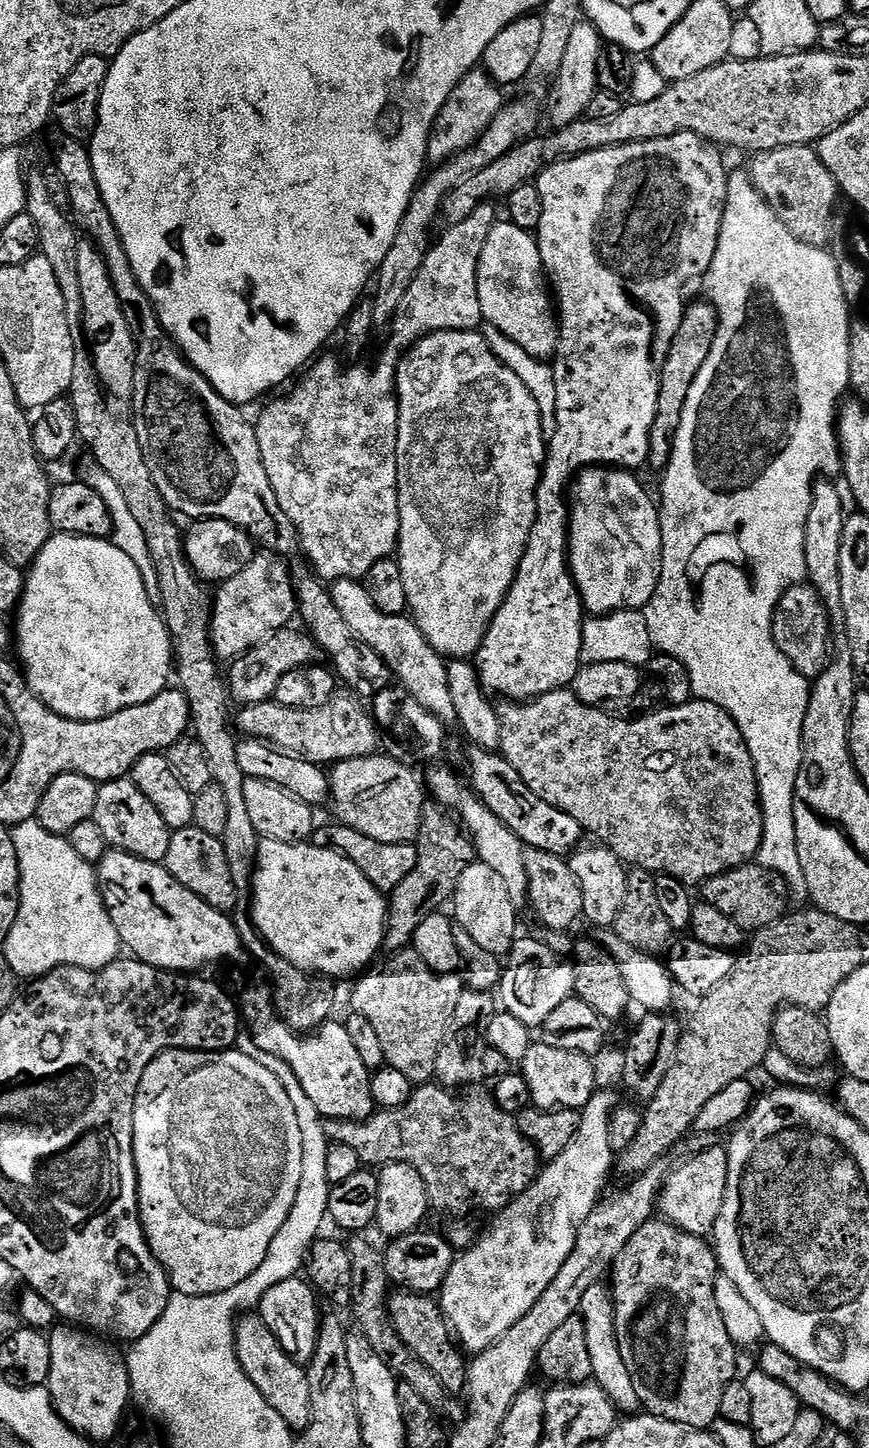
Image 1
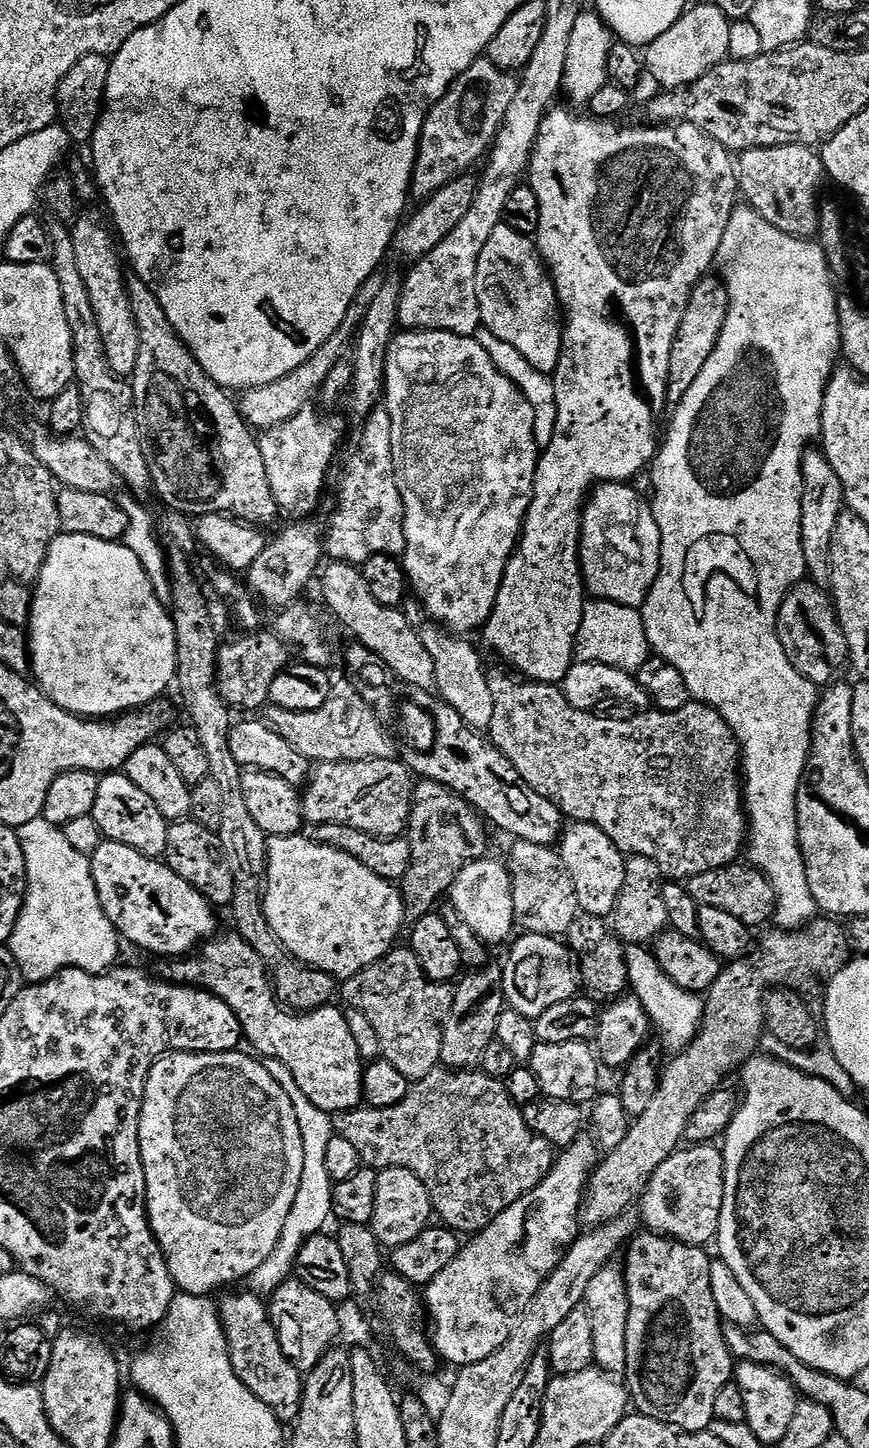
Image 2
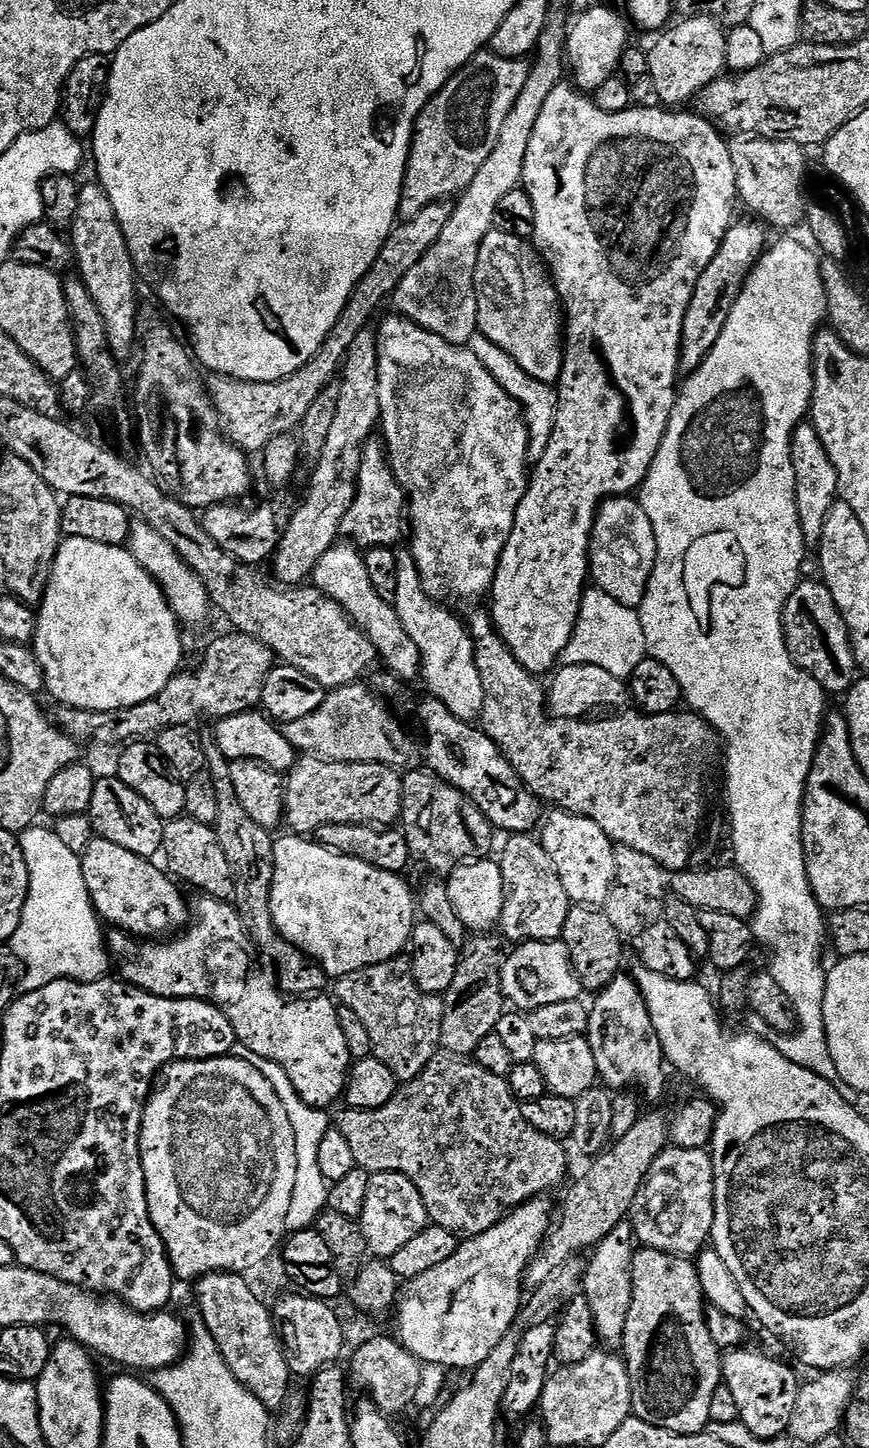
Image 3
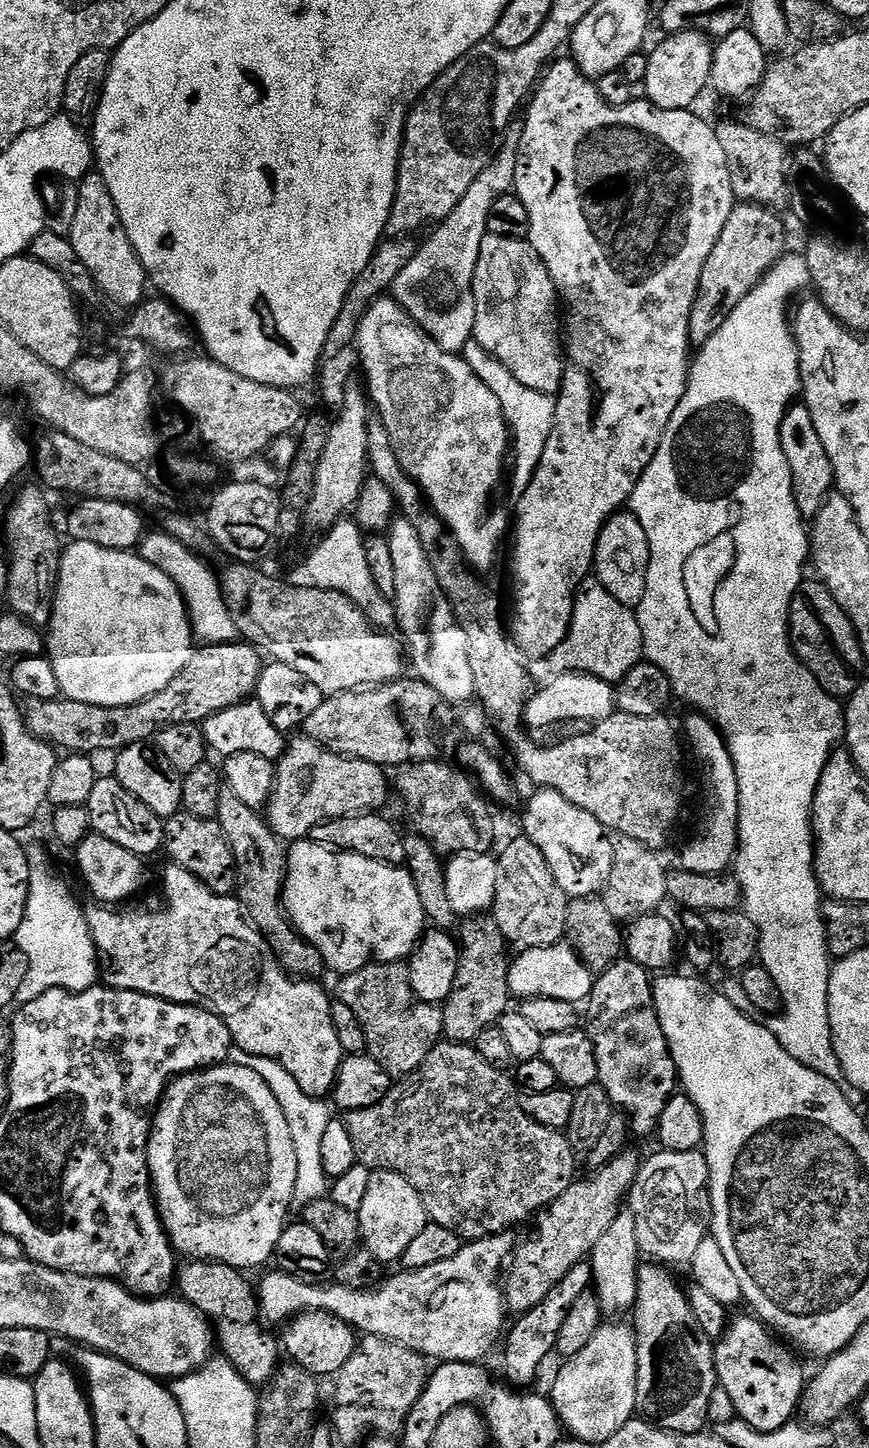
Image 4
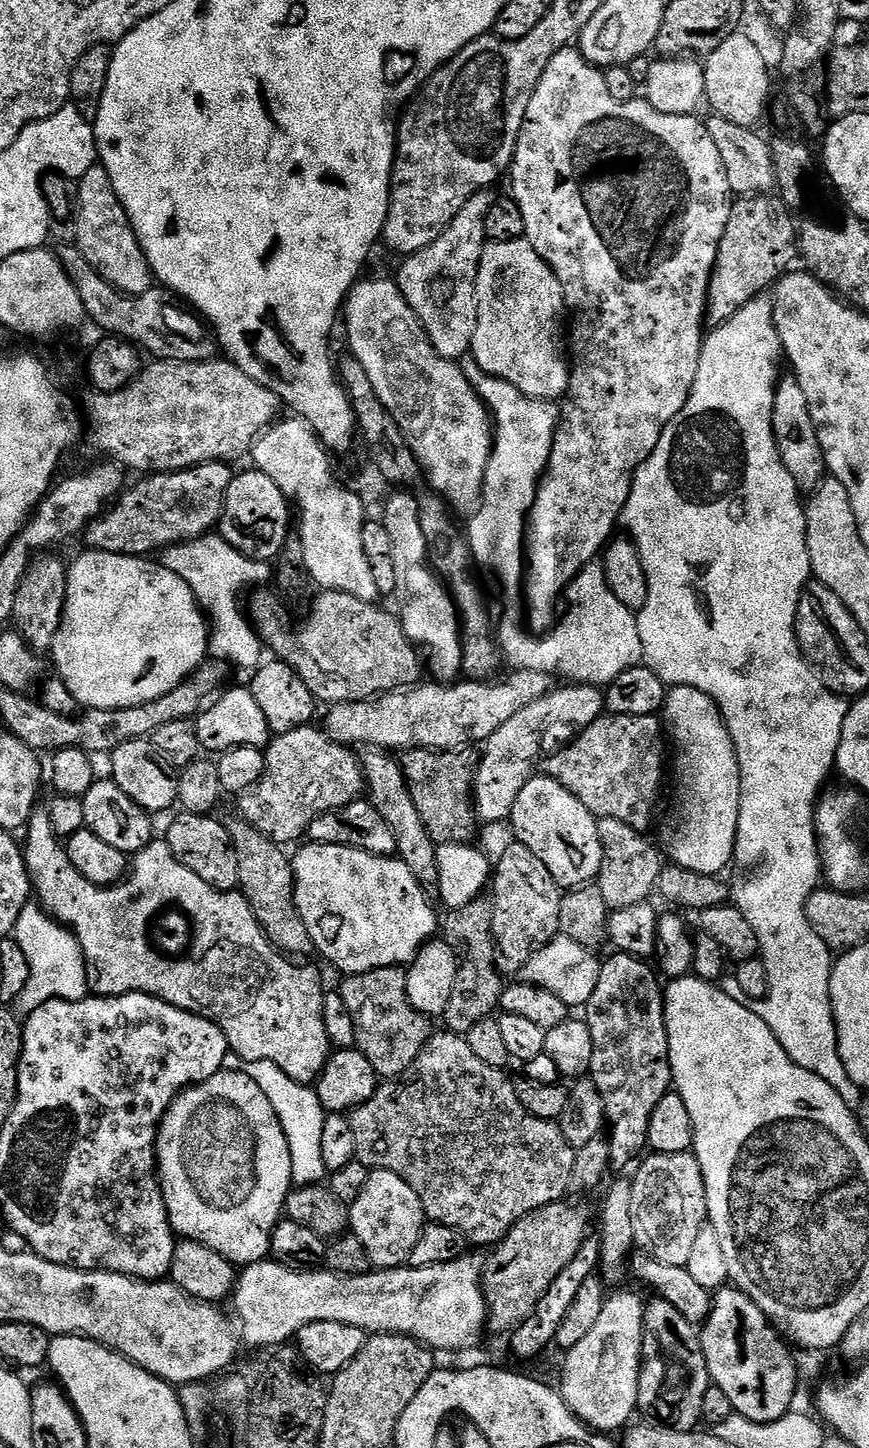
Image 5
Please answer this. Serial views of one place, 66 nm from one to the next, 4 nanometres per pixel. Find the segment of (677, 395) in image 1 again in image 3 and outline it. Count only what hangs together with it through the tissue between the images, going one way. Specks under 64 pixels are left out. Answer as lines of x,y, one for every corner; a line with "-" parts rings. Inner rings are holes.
737,219
729,228
724,241
718,246
718,254
710,258
710,266
702,270
702,278
698,278
698,286
694,286
694,298
690,298
690,306
686,306
686,318
682,318
681,373
696,372
710,354
710,350
714,350
714,342
718,342
726,326
726,318
730,318
730,310
734,310
736,299
744,289
748,275
766,251
769,229
759,219
747,219

